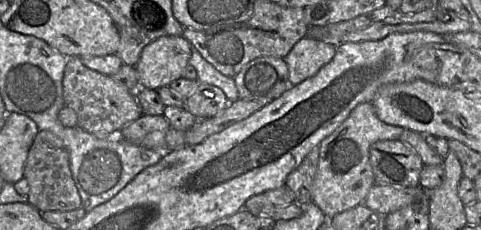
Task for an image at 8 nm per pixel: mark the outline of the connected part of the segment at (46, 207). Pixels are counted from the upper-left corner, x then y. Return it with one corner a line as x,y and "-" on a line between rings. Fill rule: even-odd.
40,130
24,164
24,178
30,186
28,203
40,212
66,212
81,208
82,201
70,170
69,153
63,141
50,131

